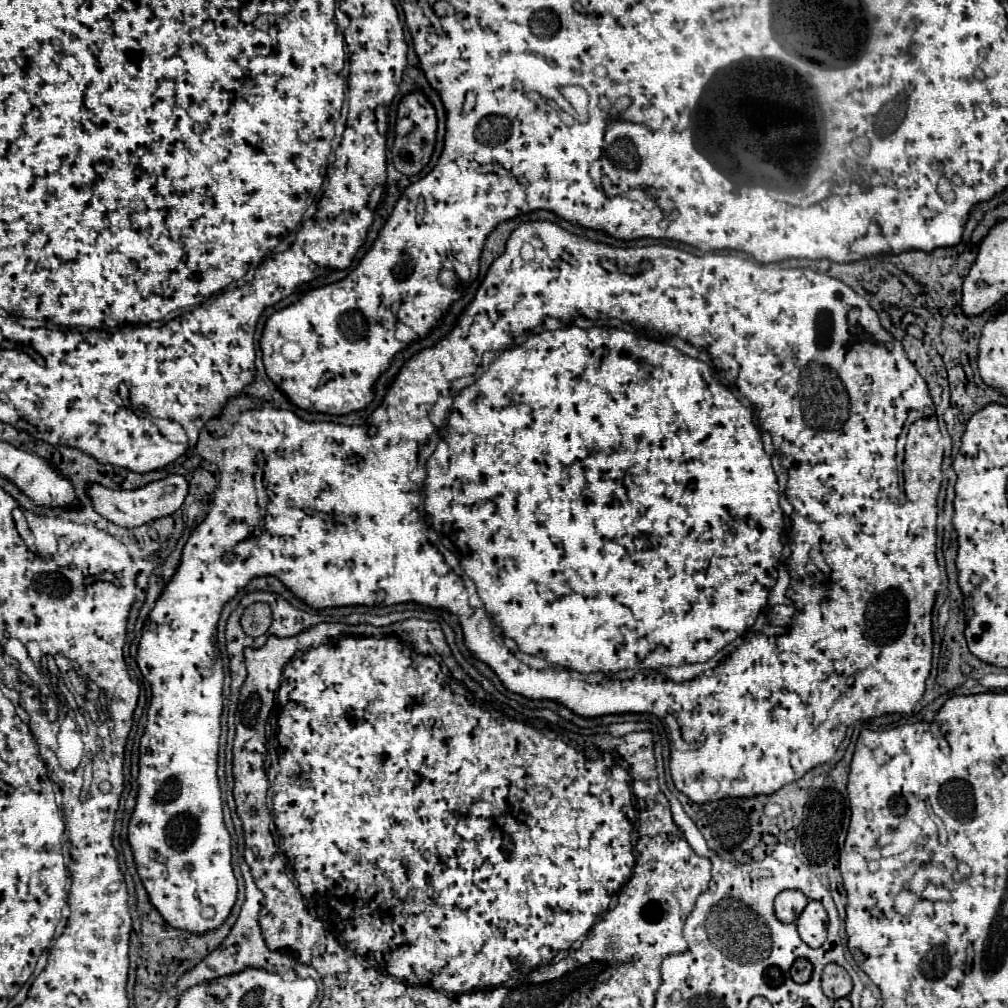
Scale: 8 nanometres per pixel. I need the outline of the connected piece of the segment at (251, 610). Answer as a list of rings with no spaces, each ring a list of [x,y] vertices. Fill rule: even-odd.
[[[260,602],[252,604],[246,608],[246,612],[242,616],[242,628],[252,638],[266,634],[270,624],[272,624],[272,612],[270,612],[268,604],[260,604]]]

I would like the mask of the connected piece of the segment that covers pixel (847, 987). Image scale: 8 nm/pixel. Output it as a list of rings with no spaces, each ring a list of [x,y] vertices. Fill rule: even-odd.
[[[828,964],[822,972],[822,990],[824,990],[826,998],[840,1000],[852,992],[852,980],[842,966]]]

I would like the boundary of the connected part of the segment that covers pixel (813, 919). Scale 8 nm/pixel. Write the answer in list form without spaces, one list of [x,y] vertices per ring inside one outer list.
[[[816,900],[808,902],[808,906],[800,914],[800,918],[796,920],[800,938],[810,948],[820,948],[826,940],[826,922],[828,922],[828,914],[826,914],[824,906]]]

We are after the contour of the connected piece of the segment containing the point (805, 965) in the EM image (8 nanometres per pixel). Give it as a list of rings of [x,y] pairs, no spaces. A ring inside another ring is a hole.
[[[800,958],[800,960],[796,960],[794,964],[792,964],[792,980],[794,982],[798,982],[798,984],[804,984],[804,982],[808,982],[810,980],[810,976],[812,976],[812,964],[808,962],[808,960],[804,960],[804,958]]]

